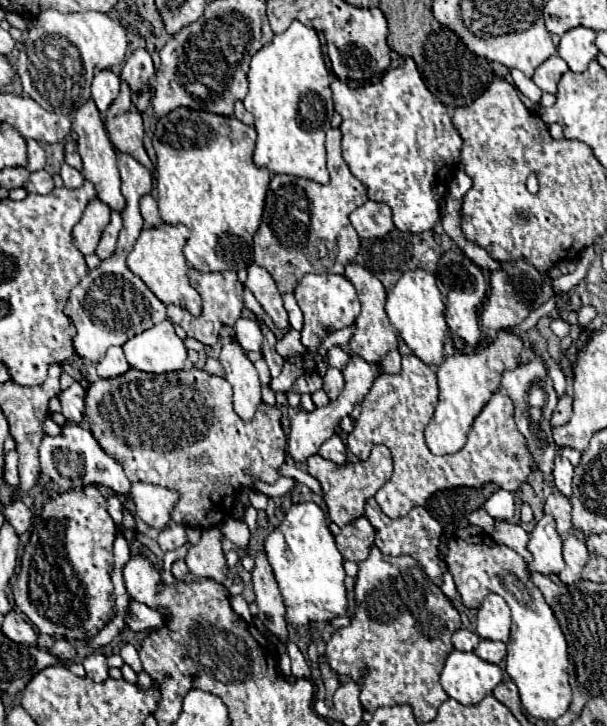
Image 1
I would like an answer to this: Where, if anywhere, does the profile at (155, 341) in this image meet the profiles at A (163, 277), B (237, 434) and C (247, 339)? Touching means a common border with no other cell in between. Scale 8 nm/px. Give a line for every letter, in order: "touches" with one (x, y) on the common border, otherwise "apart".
A: apart
B: touches (158, 373)
C: apart

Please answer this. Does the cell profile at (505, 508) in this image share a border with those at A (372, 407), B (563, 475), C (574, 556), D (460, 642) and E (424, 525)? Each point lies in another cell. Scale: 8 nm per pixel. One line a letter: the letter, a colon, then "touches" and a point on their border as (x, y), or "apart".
A: touches (506, 490)
B: apart
C: apart
D: apart
E: apart

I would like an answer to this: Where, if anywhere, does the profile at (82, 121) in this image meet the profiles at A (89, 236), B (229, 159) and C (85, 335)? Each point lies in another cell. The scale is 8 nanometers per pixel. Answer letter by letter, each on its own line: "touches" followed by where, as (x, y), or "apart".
A: touches (104, 203)
B: apart
C: touches (120, 183)

